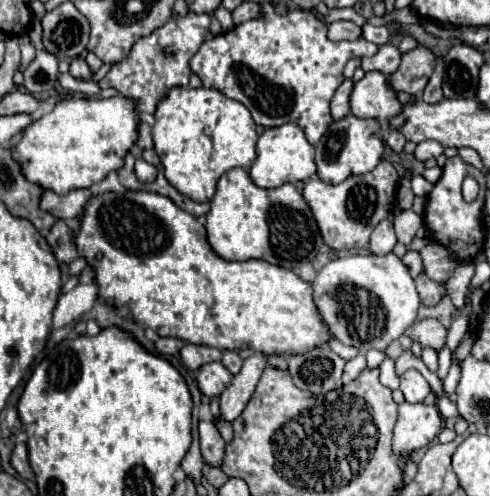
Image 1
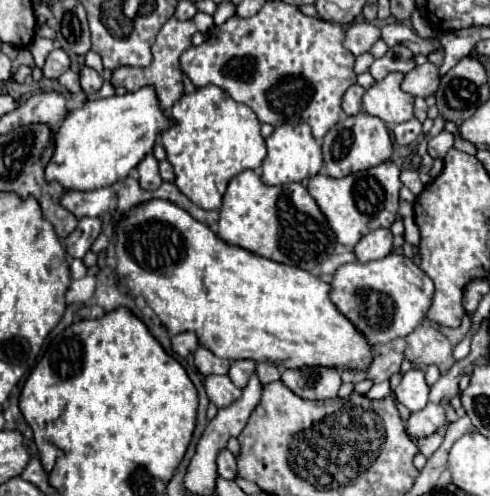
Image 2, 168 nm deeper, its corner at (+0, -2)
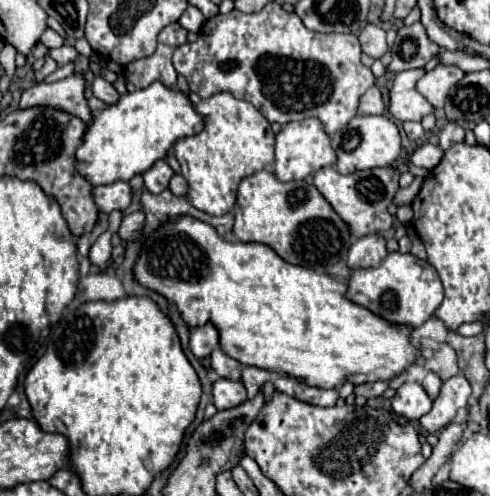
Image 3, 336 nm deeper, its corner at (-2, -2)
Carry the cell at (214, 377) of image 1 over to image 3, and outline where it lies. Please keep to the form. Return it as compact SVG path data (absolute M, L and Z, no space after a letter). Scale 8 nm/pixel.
M219 378L213 384L213 404L217 406L217 410L235 408L235 406L243 404L245 400L247 400L247 390L245 390L243 382Z

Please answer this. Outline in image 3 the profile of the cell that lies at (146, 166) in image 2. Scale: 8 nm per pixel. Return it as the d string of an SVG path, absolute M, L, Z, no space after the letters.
M159 160L151 170L147 170L145 174L143 174L143 178L145 178L145 188L149 190L149 192L153 192L153 194L159 194L159 192L163 192L163 190L167 190L169 188L169 180L173 178L173 170L171 170L171 166L165 162L165 160Z

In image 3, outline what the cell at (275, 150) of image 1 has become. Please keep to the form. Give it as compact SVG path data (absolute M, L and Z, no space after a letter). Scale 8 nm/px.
M305 118L299 122L289 122L283 126L283 130L277 134L275 142L275 176L281 182L291 180L305 180L309 174L315 174L317 170L325 166L335 166L337 154L331 148L331 140L327 132L323 130L323 124L319 118Z

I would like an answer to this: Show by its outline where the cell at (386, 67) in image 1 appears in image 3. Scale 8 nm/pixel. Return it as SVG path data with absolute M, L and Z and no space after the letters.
M421 22L401 26L391 48L393 62L389 66L389 72L397 74L409 68L425 68L425 64L439 54L439 48L439 44L429 40L425 26Z

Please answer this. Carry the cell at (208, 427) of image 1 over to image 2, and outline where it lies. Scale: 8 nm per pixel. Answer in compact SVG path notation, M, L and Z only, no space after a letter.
M225 448L219 452L217 456L217 474L221 478L227 478L227 480L233 480L237 476L237 462L235 462L235 456Z

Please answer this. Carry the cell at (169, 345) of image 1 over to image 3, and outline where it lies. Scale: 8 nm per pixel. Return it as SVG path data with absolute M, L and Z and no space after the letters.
M211 322L193 328L189 348L197 358L207 358L213 350L219 348L219 332L217 332L217 328Z

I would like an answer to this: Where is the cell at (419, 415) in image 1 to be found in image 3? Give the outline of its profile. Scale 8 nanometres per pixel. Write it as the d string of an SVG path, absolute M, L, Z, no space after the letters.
M449 378L443 382L441 394L433 402L433 408L419 422L427 432L435 434L435 432L443 430L455 418L455 414L459 414L461 408L467 408L467 400L457 400L455 378Z

